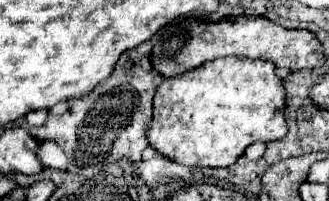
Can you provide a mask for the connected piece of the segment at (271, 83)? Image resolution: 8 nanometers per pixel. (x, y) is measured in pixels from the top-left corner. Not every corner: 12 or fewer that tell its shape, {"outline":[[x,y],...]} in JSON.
{"outline":[[214,59],[156,87],[148,143],[228,167],[286,135],[268,61]]}

